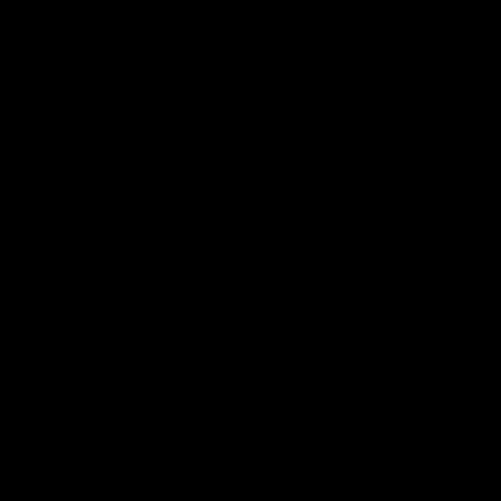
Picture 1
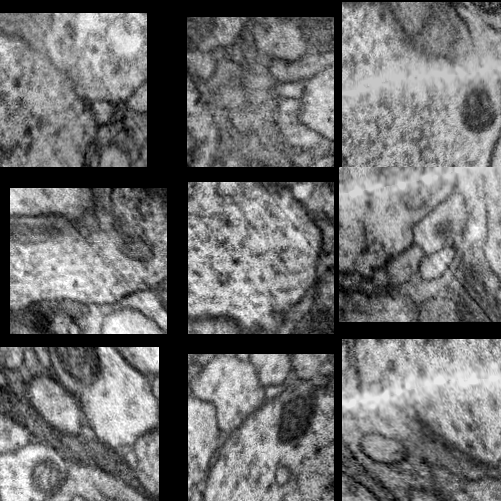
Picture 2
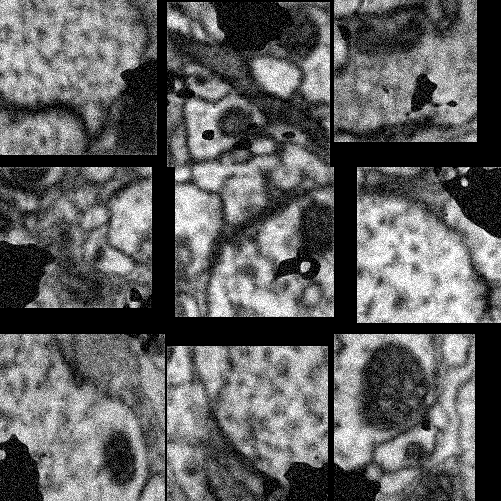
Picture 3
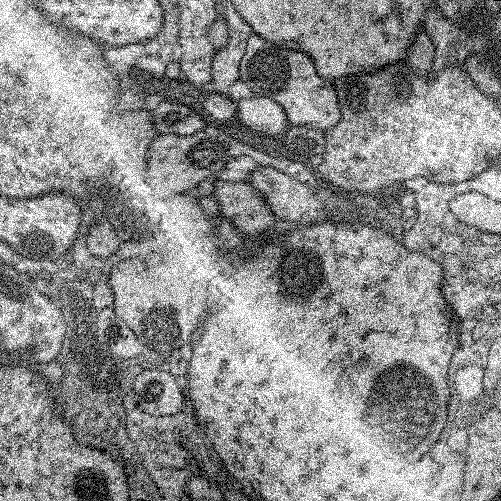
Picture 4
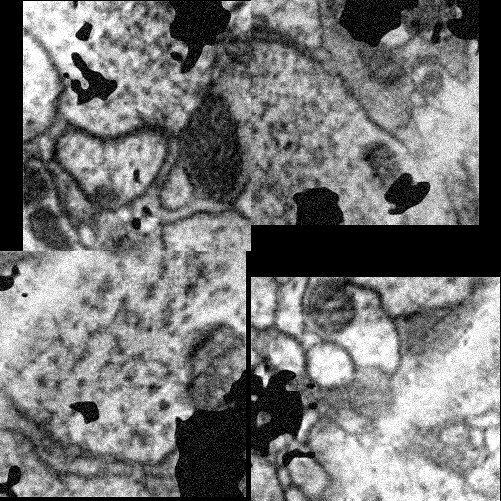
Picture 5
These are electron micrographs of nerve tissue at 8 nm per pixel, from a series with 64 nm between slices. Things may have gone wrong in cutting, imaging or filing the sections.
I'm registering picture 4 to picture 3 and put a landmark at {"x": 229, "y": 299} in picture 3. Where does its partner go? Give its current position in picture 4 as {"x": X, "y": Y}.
{"x": 212, "y": 367}

